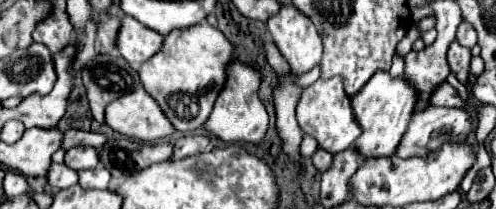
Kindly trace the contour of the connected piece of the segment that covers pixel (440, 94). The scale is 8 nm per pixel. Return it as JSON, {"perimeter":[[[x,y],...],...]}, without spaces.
{"perimeter":[[[439,83],[439,87],[435,87],[435,95],[431,95],[431,105],[445,105],[445,107],[463,107],[465,103],[461,101],[461,97],[457,95],[457,91],[447,83]]]}

